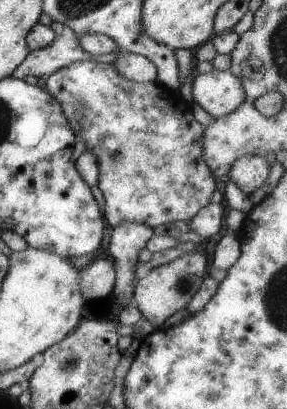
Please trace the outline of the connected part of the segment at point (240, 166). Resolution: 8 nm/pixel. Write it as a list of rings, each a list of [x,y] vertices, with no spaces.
[[[240,155],[228,169],[227,179],[249,196],[265,184],[270,165],[262,155]]]

